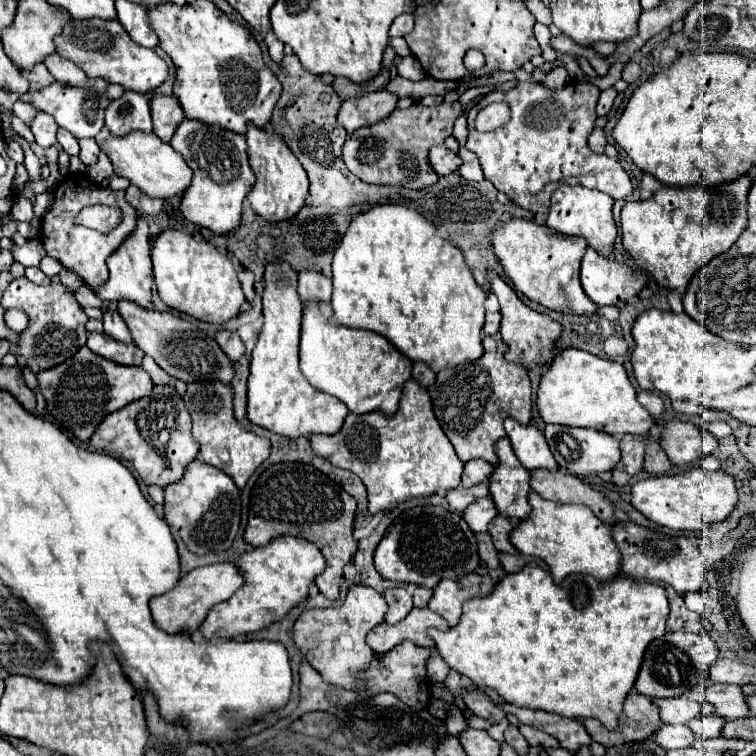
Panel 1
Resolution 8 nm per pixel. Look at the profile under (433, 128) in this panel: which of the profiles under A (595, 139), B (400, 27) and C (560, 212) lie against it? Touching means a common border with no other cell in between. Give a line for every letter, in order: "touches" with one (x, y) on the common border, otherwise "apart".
A: apart
B: apart
C: apart

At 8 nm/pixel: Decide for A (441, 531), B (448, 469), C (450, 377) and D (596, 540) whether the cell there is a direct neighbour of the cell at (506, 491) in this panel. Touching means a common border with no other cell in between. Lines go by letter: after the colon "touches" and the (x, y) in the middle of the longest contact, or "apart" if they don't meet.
A: apart
B: apart
C: touches (495, 450)
D: touches (529, 505)

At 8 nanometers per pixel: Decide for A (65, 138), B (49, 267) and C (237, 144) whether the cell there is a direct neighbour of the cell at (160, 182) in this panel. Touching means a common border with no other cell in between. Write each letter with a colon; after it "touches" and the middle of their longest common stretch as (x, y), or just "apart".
A: apart
B: apart
C: touches (187, 165)

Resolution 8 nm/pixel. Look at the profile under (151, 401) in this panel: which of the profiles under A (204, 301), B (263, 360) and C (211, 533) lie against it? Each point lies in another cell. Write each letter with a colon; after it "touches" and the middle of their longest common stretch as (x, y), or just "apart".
A: apart
B: apart
C: touches (182, 475)

